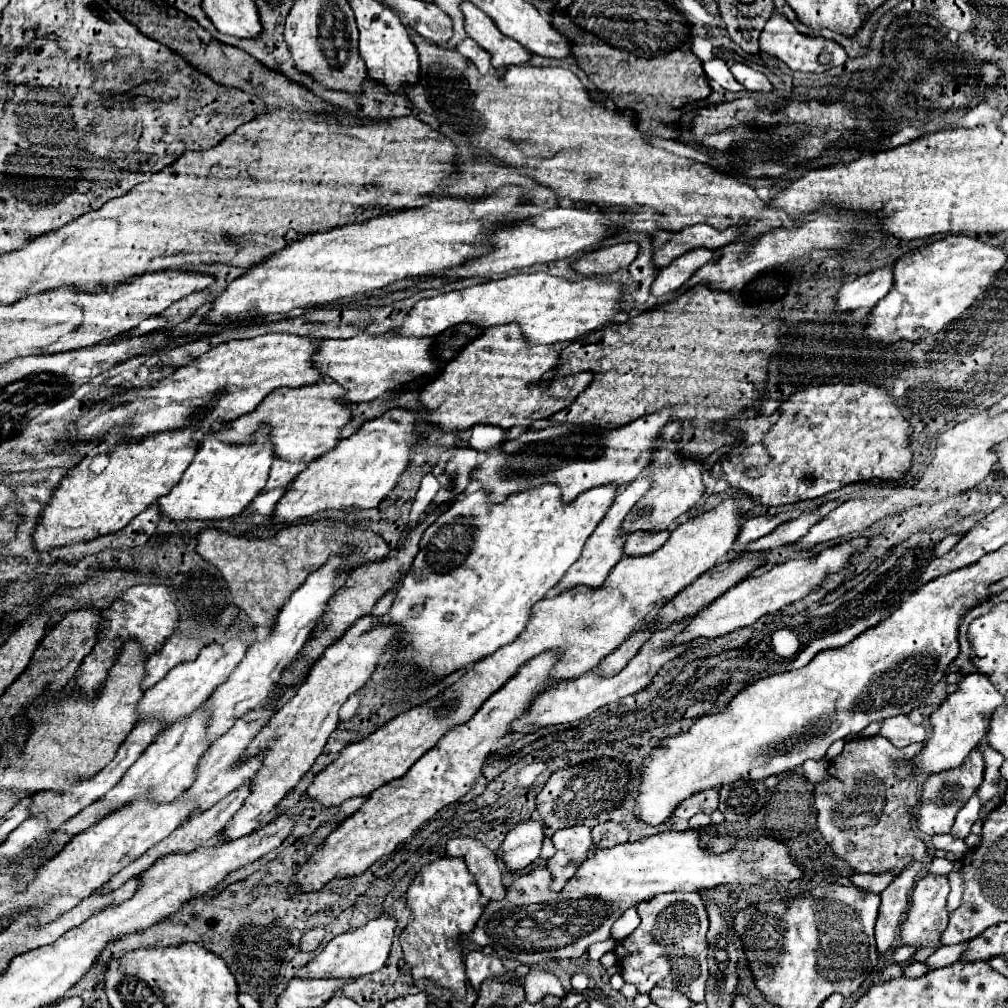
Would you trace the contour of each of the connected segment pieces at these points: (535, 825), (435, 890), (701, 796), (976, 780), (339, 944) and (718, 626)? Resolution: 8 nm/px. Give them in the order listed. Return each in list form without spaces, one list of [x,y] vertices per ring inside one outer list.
[[[530,818],[526,822],[520,822],[516,828],[512,828],[506,834],[500,846],[502,860],[510,870],[522,870],[540,856],[542,840],[544,840],[542,820]]]
[[[442,856],[430,864],[426,864],[412,884],[406,890],[406,906],[412,912],[412,918],[408,926],[400,934],[400,946],[404,950],[404,960],[412,968],[414,978],[432,978],[438,986],[450,988],[456,998],[462,998],[466,994],[466,974],[464,974],[464,964],[460,958],[460,946],[458,940],[466,936],[474,926],[476,920],[482,916],[482,906],[478,902],[480,892],[476,886],[474,876],[468,872],[468,866],[462,858],[452,858],[452,856]]]
[[[710,788],[710,790],[702,790],[698,794],[688,796],[682,804],[678,804],[678,808],[674,810],[674,816],[688,820],[698,812],[712,814],[716,808],[718,808],[718,790]]]
[[[974,748],[958,768],[932,774],[922,784],[920,806],[918,806],[918,830],[922,830],[924,834],[930,834],[930,836],[950,832],[956,812],[968,802],[968,798],[982,784],[982,774],[984,774],[984,754],[980,748]]]
[[[380,916],[380,918],[370,920],[366,926],[358,928],[358,930],[338,934],[320,950],[320,954],[314,960],[310,960],[306,966],[302,966],[296,972],[296,976],[298,978],[358,978],[358,976],[376,972],[384,966],[384,962],[388,958],[394,928],[396,928],[394,920],[390,920],[388,916]]]
[[[864,536],[862,538],[852,538],[848,542],[840,542],[832,548],[824,548],[816,556],[796,558],[796,560],[788,560],[784,564],[776,564],[770,570],[766,570],[762,576],[748,576],[746,580],[742,580],[734,588],[730,588],[726,594],[716,598],[698,616],[694,616],[692,622],[688,624],[688,628],[678,636],[678,644],[690,642],[690,640],[696,640],[696,638],[724,636],[724,634],[728,634],[736,628],[754,624],[764,614],[774,614],[780,608],[802,600],[804,596],[808,596],[812,592],[812,588],[818,588],[828,574],[842,572],[846,568],[846,562],[850,560],[850,556],[866,550],[868,542],[870,540],[864,538]]]

